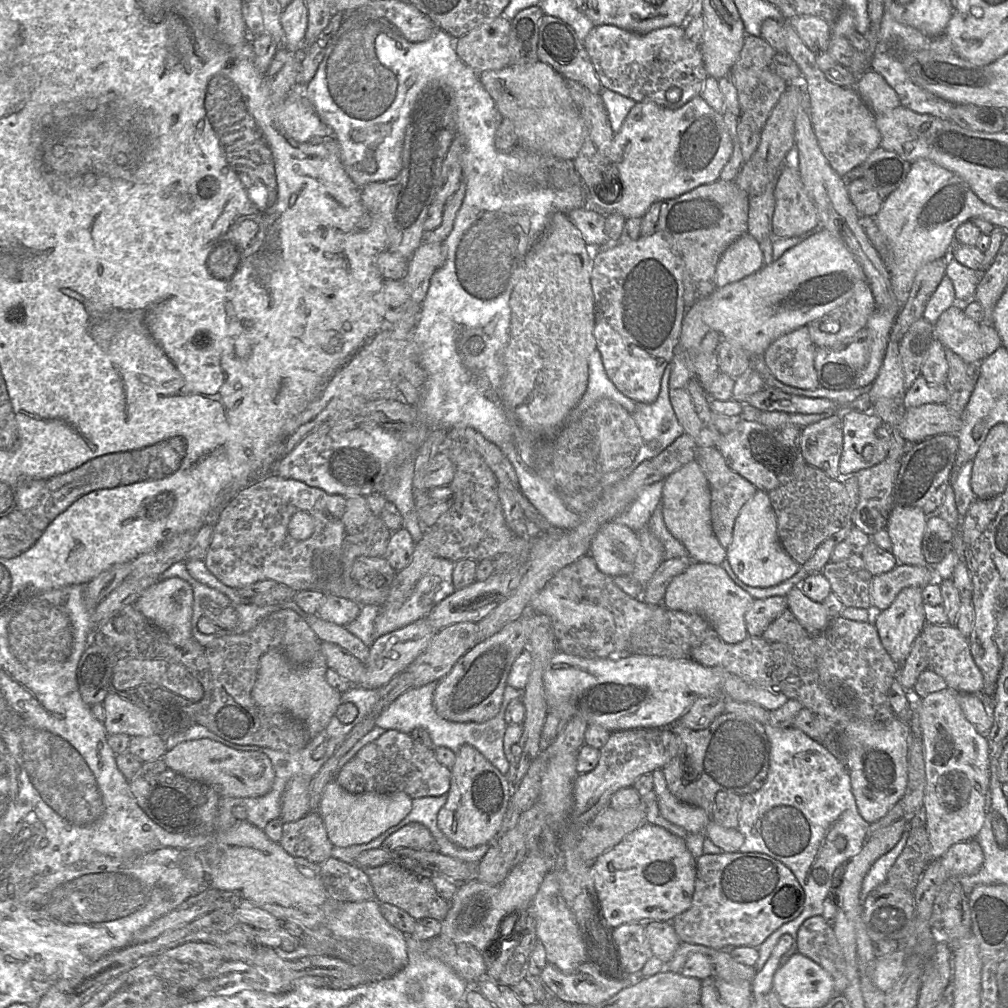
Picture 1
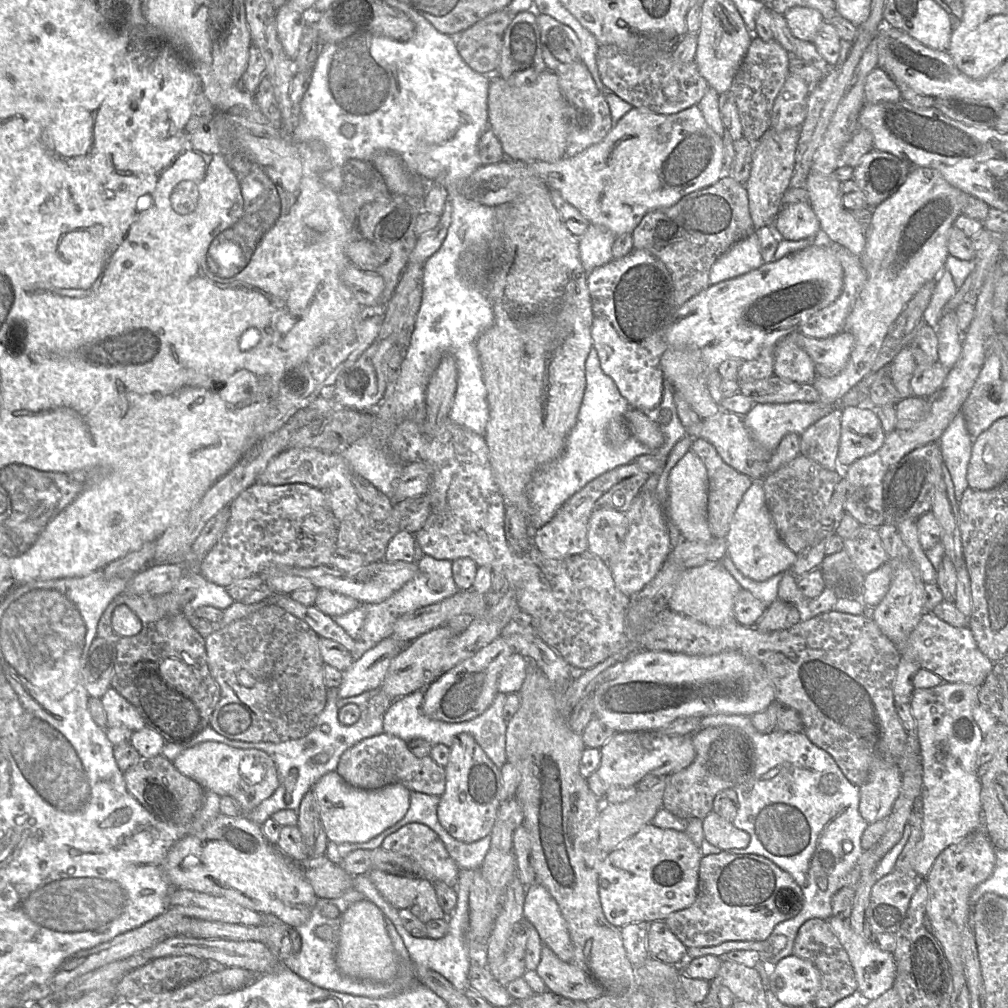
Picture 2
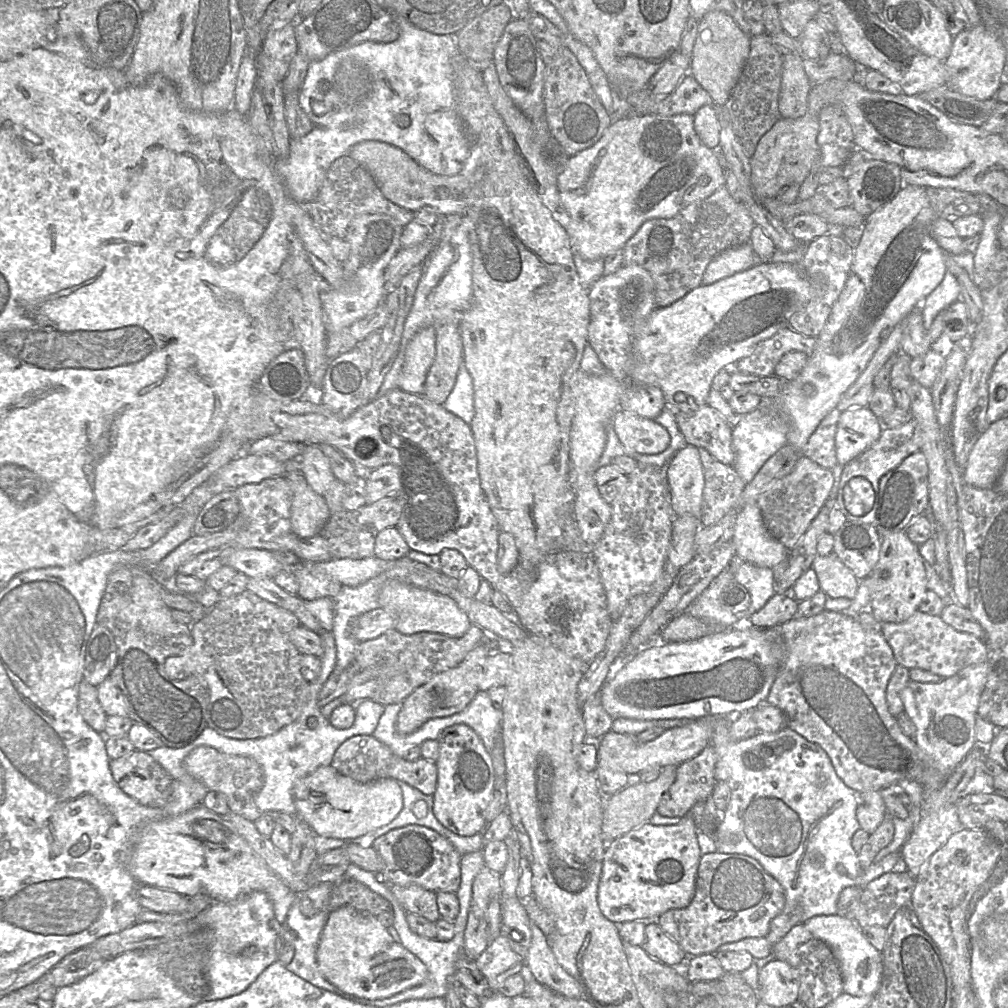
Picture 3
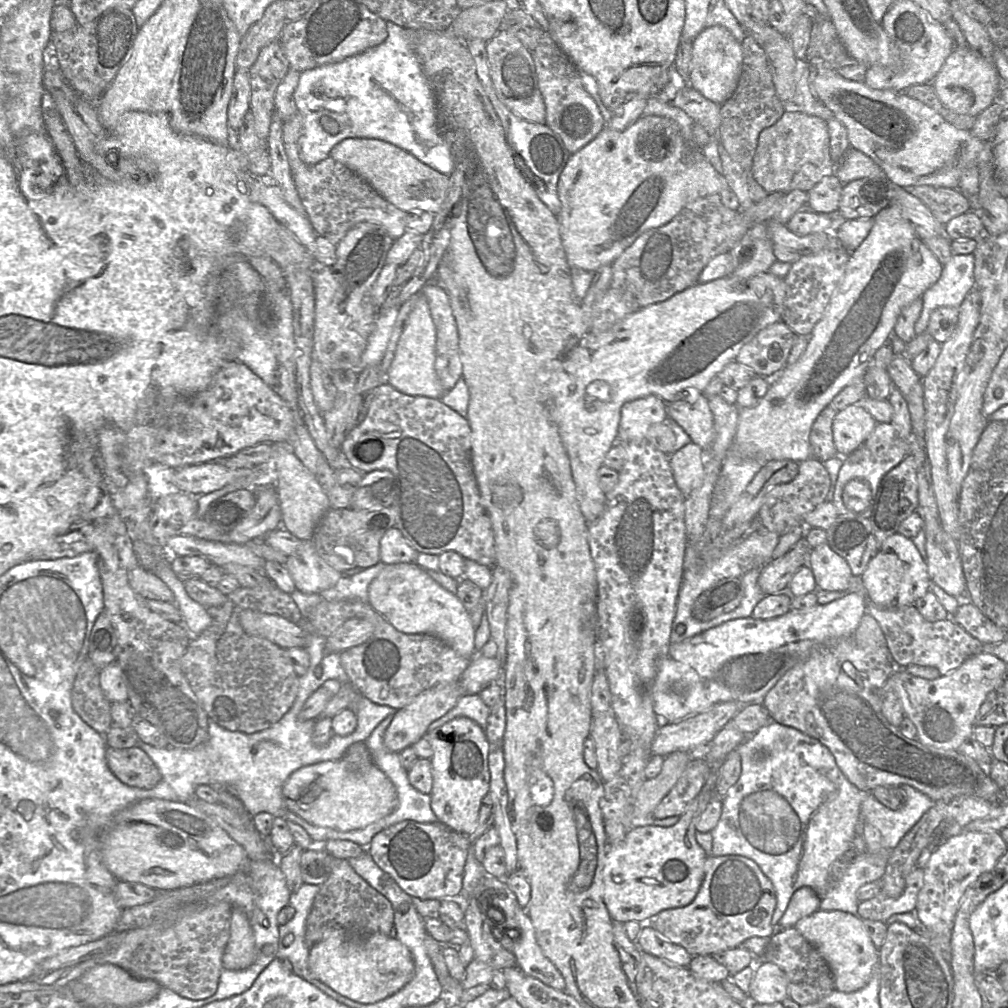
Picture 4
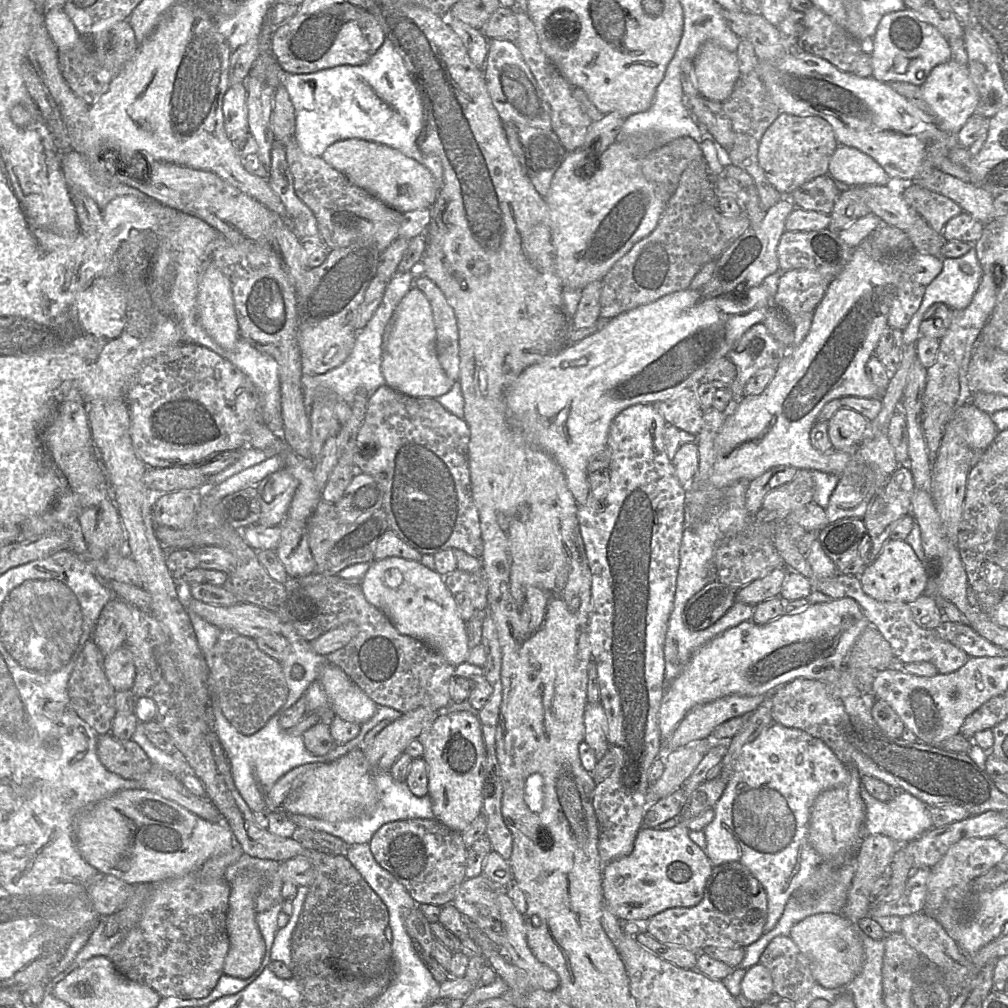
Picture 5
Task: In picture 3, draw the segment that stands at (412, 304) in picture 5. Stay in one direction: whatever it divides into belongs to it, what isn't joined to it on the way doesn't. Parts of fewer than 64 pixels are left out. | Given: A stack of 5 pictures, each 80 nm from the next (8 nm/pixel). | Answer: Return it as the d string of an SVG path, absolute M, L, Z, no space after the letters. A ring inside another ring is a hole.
M428 326L408 342L398 379L398 388L424 397L425 382L436 355L436 332Z

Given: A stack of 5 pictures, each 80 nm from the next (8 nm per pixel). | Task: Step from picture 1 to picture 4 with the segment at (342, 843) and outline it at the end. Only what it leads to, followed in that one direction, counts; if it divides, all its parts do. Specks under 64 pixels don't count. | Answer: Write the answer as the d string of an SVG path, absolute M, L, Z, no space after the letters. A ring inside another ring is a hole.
M344 756L295 770L285 781L282 796L286 808L310 824L343 832L365 828L398 804L394 784L374 763L370 768L350 768Z

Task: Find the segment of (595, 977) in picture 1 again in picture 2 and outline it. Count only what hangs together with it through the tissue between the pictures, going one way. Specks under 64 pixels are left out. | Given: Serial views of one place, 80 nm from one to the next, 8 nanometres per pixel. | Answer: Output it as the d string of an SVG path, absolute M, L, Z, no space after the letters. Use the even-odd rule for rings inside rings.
M543 944L536 973L546 989L570 1000L588 1001L602 996L605 991L584 970L572 962L564 962Z

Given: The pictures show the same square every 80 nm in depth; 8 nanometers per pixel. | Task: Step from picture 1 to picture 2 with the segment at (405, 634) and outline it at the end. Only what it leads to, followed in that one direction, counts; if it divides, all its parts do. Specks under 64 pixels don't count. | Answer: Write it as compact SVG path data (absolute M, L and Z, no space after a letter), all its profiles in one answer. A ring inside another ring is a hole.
M390 636L366 651L342 672L342 681L337 688L338 698L357 696L381 687L390 663L406 645L407 643Z

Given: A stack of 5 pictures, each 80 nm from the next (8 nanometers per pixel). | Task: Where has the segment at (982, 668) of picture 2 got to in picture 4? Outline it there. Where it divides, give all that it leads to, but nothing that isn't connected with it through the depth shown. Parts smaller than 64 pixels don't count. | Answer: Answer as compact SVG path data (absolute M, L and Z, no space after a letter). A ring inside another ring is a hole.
M852 576L847 593L860 593L865 597L866 612L879 623L892 659L898 668L910 665L930 666L936 668L940 675L946 675L960 667L969 657L982 652L982 643L951 618L929 622L913 605L893 609L875 605L868 598L859 576Z

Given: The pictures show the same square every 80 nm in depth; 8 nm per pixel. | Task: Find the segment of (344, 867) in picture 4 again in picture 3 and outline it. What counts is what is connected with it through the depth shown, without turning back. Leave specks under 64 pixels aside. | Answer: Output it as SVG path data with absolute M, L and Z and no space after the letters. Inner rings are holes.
M344 877L333 885L329 897L330 912L343 906L375 916L386 928L393 926L393 908L388 900L366 885Z

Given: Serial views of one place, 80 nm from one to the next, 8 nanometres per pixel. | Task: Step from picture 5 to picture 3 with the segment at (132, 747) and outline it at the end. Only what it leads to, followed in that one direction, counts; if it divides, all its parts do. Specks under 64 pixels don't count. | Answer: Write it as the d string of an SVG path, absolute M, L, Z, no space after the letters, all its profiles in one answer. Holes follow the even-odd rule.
M134 750L110 761L119 787L144 806L162 807L171 794L173 779L148 752Z

